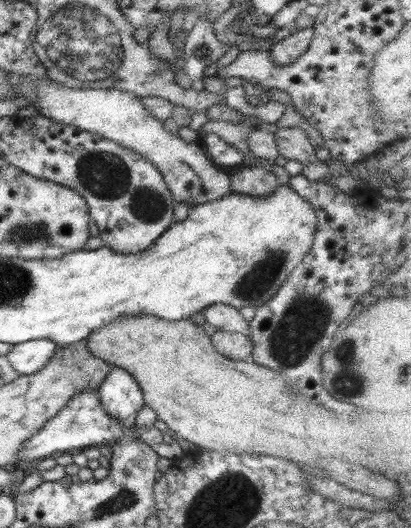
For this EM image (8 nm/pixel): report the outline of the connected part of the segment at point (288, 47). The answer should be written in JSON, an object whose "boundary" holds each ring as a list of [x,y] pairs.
{"boundary":[[[313,27],[306,29],[295,29],[289,36],[278,42],[274,42],[268,51],[270,59],[278,67],[286,67],[292,61],[296,61],[306,51],[310,38],[312,38]]]}

